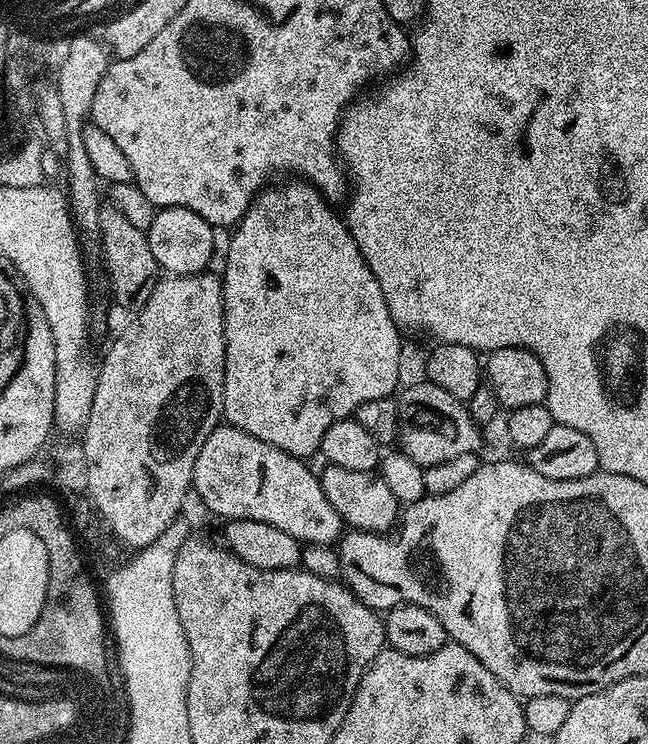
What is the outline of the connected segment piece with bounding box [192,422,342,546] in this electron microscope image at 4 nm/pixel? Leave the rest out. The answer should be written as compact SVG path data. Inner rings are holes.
M224 422L212 431L210 438L202 442L202 450L198 450L198 462L194 462L192 488L200 495L200 500L216 516L225 516L225 521L253 520L266 522L270 526L278 526L290 538L299 540L301 545L327 544L335 545L342 535L340 515L326 502L326 494L322 494L320 477L315 471L307 468L305 461L298 456L291 456L278 446L270 446L270 442L262 442L254 438L254 434L246 434L240 428Z

